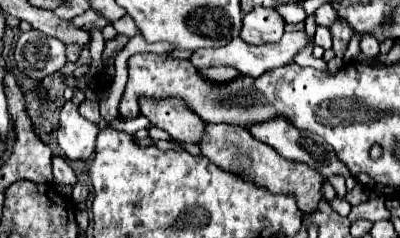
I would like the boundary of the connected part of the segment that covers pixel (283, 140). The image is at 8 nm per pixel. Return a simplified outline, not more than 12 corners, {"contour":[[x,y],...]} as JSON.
{"contour":[[284,116],[252,124],[250,134],[324,178],[350,176],[318,134]]}

